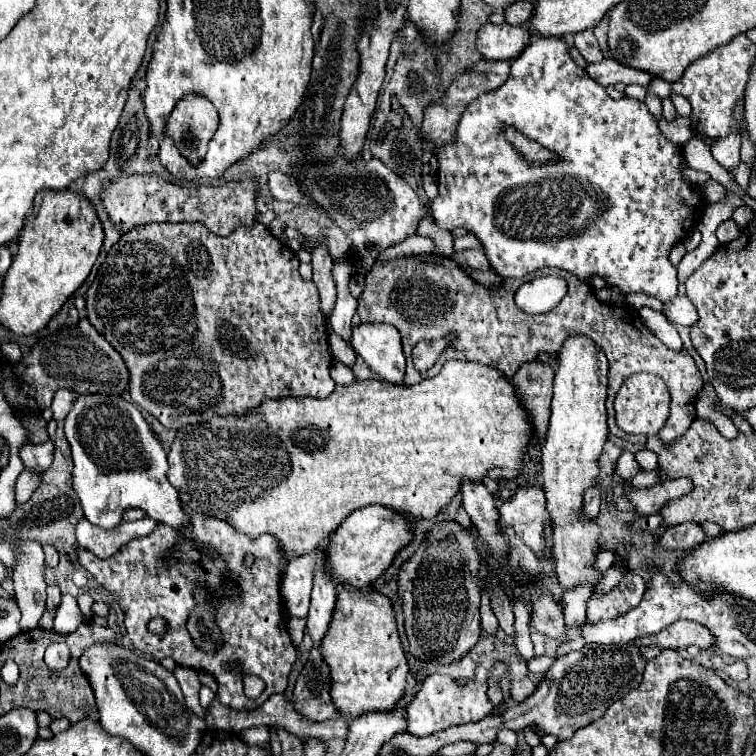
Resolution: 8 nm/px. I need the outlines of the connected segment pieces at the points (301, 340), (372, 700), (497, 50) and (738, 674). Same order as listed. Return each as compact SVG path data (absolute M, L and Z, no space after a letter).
M151 223L151 225L139 225L127 233L121 235L121 239L111 247L107 253L103 265L99 267L95 281L91 283L87 291L87 313L91 325L115 347L115 351L125 361L125 367L129 371L129 393L131 401L145 411L149 411L159 423L167 429L183 429L187 425L195 425L195 421L209 421L213 415L219 417L243 417L247 413L257 411L265 399L303 399L303 397L315 397L325 399L333 389L335 383L329 375L331 367L331 353L327 343L327 325L325 317L319 311L319 297L313 283L303 281L299 271L299 259L297 255L283 245L277 237L271 235L271 231L257 223L255 227L239 227L229 237L215 237L211 231L203 229L203 225L189 225L189 223Z
M341 589L335 603L335 613L331 619L331 635L321 645L321 655L331 671L331 699L335 709L347 719L353 721L365 713L391 713L397 709L401 697L405 695L405 679L409 673L395 617L391 611L391 601L379 593L361 593L357 589Z
M487 23L477 33L477 51L487 61L513 59L523 51L523 45L529 43L529 33L525 27L513 25L493 25Z
M716 654L711 657L711 660L715 669L725 672L733 681L743 681L743 679L747 679L747 665L745 665L743 661L737 661L737 663L733 663L733 665L726 665L722 661L718 663L718 660L721 659L720 656Z

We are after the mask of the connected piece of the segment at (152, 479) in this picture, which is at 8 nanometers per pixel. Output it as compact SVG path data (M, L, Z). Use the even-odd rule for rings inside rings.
M83 393L75 397L75 403L65 417L65 437L71 445L73 453L73 485L79 493L85 519L93 523L95 527L101 527L105 531L113 531L123 523L125 509L140 508L150 518L157 522L169 525L169 527L181 527L189 529L191 519L183 511L183 505L179 501L179 493L175 493L175 487L169 485L165 473L167 473L167 453L159 445L159 441L153 437L151 427L145 423L137 407L123 397L113 395L99 395L99 393Z

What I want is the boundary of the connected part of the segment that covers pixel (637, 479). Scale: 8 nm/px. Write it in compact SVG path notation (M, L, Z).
M637 471L637 475L635 475L631 481L633 481L635 487L649 487L649 485L657 483L655 471L651 471L651 473L647 473L647 471Z

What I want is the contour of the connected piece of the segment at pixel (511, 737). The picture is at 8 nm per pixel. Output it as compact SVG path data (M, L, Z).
M508 729L500 730L496 740L502 744L511 747L514 751L518 745L517 733Z

